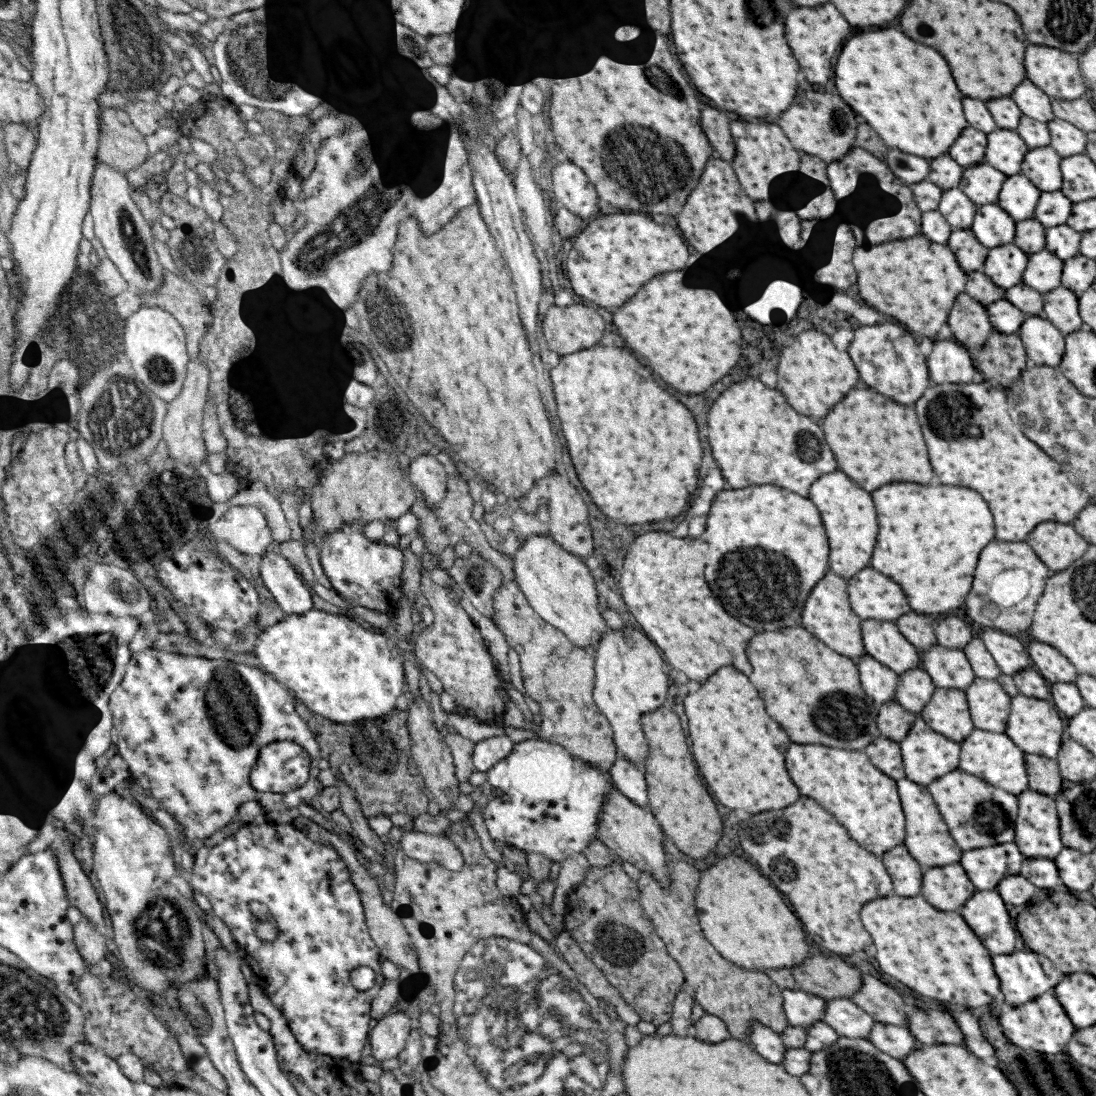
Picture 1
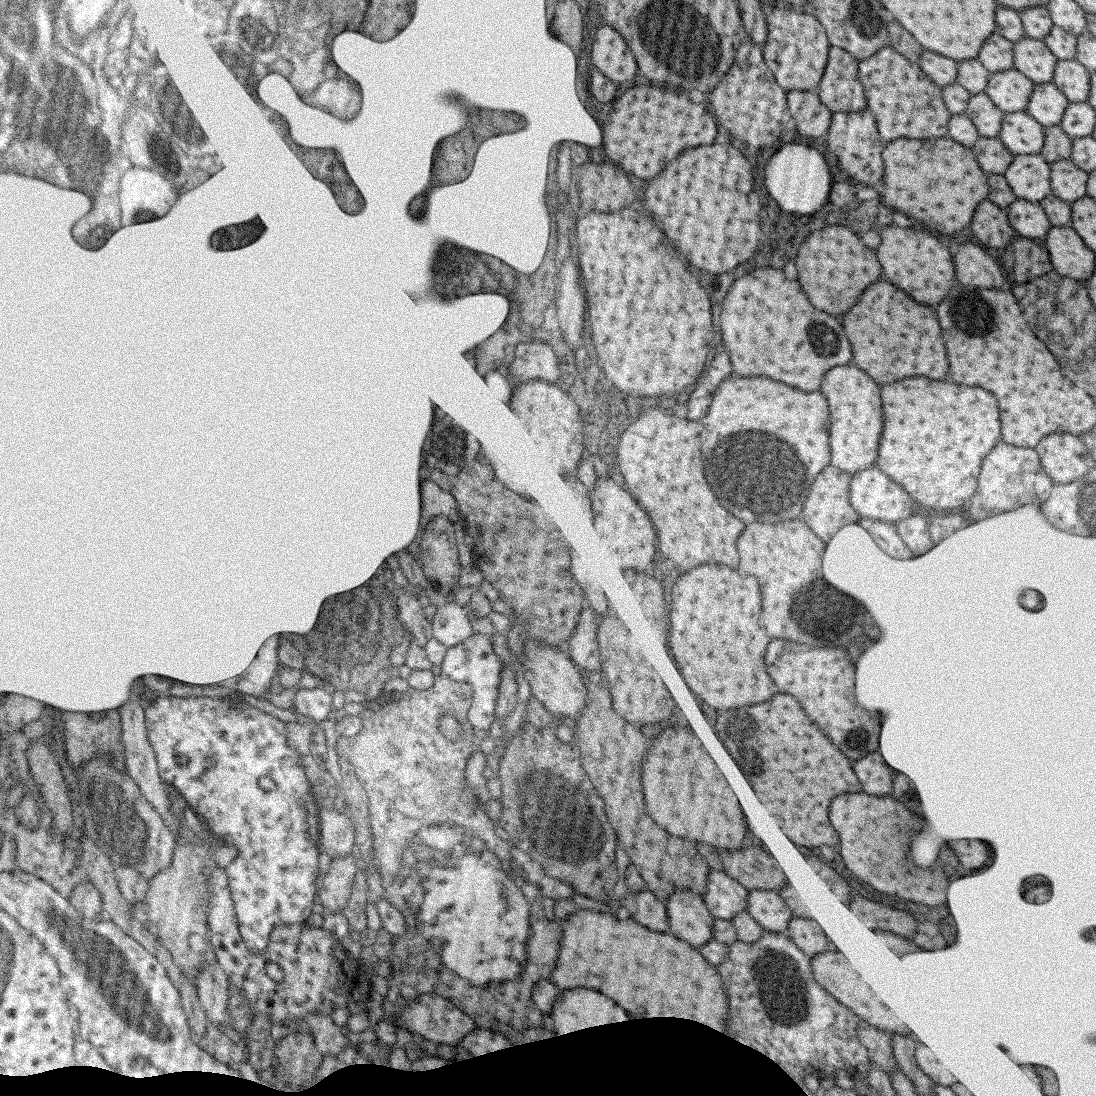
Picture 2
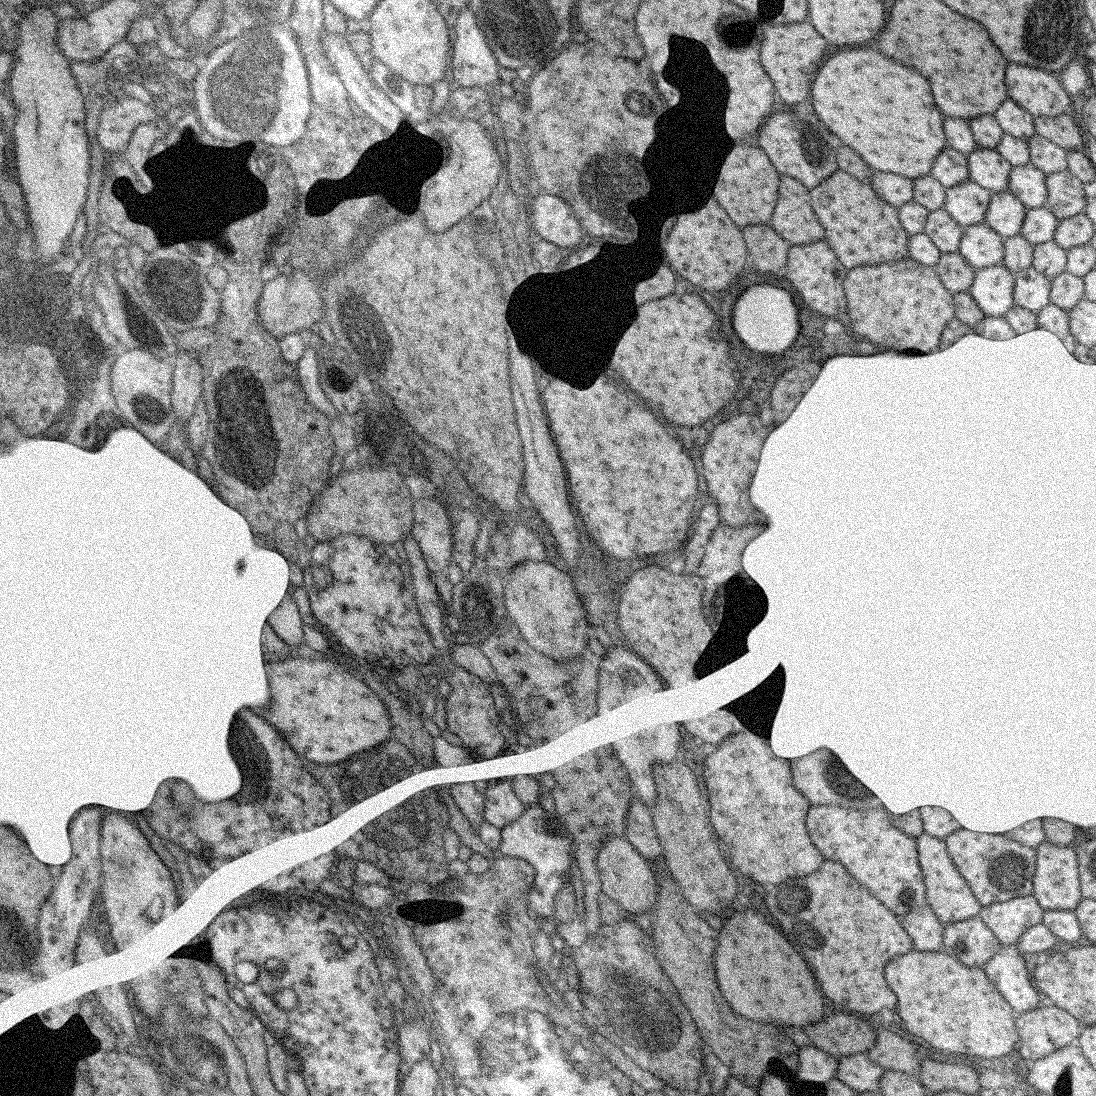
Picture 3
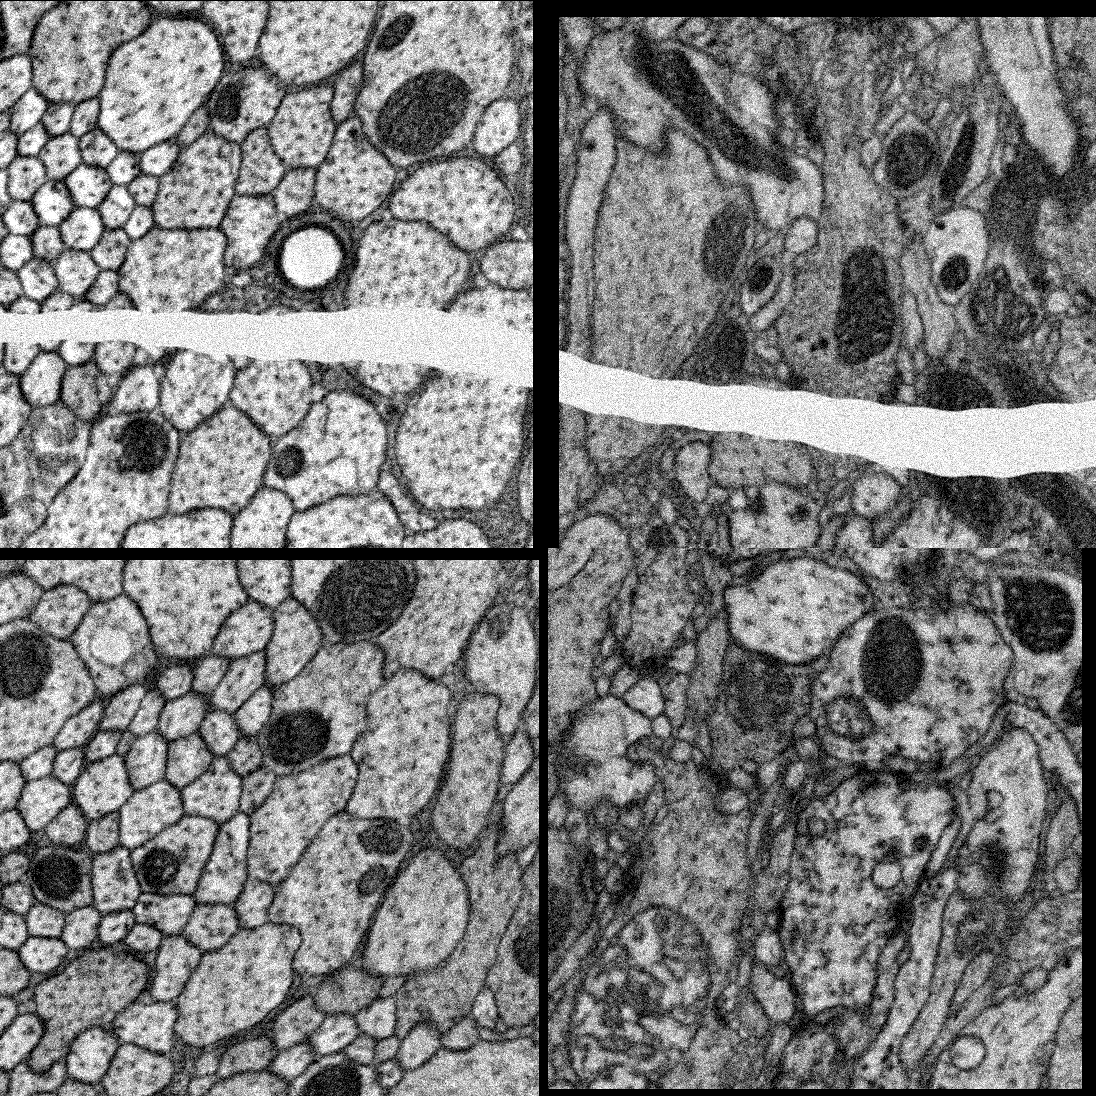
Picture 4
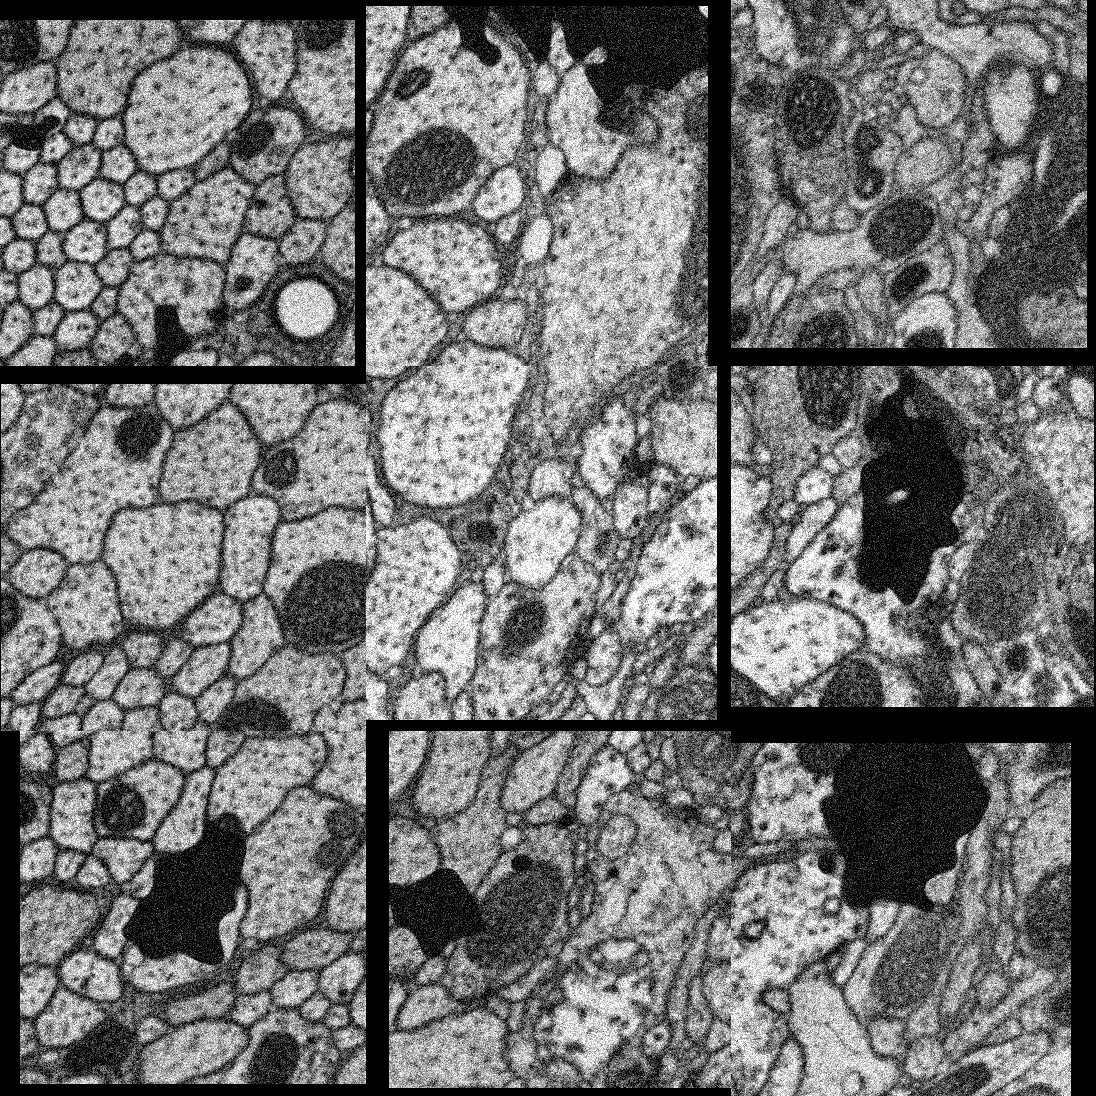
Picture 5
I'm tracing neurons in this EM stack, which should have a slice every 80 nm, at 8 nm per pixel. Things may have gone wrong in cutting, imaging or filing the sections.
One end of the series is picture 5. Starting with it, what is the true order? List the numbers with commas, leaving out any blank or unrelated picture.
5, 2, 3, 4, 1

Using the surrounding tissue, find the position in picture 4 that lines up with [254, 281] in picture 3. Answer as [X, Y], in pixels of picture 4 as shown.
[829, 160]

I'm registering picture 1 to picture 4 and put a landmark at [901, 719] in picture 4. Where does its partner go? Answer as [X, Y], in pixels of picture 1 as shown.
[231, 770]

